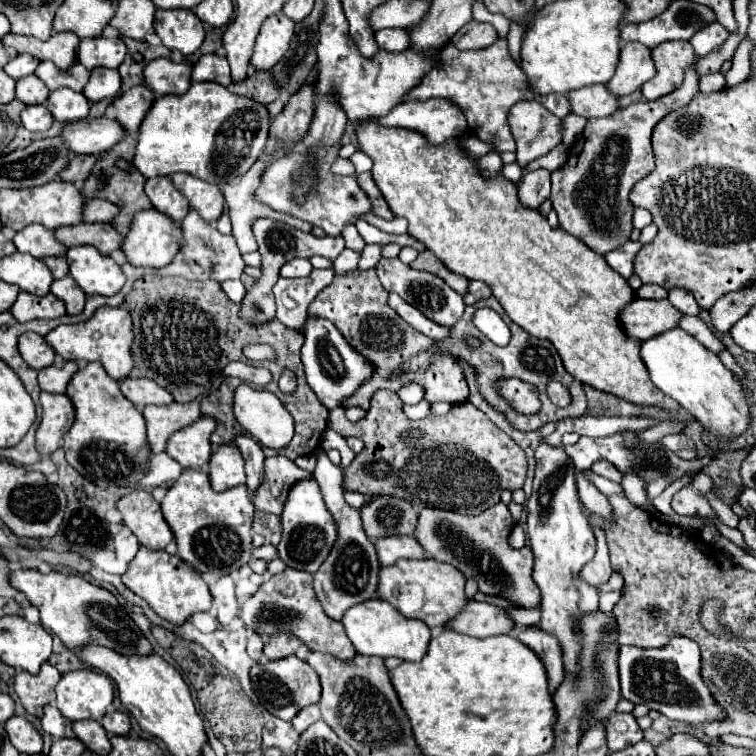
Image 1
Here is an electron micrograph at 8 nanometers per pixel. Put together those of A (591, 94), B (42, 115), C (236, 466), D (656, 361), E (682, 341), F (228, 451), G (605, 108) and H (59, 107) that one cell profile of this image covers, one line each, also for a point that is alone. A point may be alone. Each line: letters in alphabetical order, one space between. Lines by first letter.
A G
B
C F
D E
H

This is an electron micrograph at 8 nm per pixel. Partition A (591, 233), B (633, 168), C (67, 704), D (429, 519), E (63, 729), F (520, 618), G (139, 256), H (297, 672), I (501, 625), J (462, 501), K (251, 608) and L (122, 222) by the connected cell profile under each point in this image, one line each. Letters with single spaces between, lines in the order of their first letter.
A B
C
D
E
F
G
H
I
J
K
L

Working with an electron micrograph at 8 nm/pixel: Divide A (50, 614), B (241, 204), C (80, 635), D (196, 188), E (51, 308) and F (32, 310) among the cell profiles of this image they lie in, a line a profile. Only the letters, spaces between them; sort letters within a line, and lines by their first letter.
A C
B
D
E F

